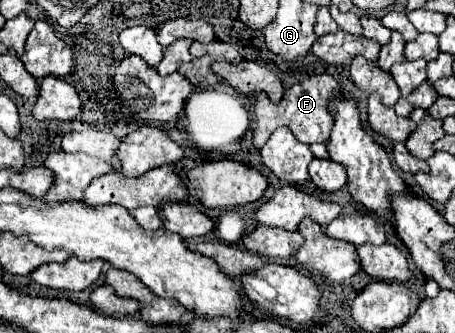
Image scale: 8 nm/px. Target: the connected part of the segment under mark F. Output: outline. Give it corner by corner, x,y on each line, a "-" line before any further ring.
316,74
316,76
308,76
302,82
294,84
292,88
288,88
282,96
282,100
278,104
270,102
270,98
262,92
256,96
256,104
254,104
254,114
256,114
256,124
254,124
254,138
252,144
256,148
262,148
264,142
270,138
270,134
280,128
280,126
288,126
292,130
292,134
306,144
314,144
314,142
328,142
330,138
330,130
334,124
334,116
330,112
330,102
334,98
344,98
344,90
340,88
340,84
330,76
330,74

